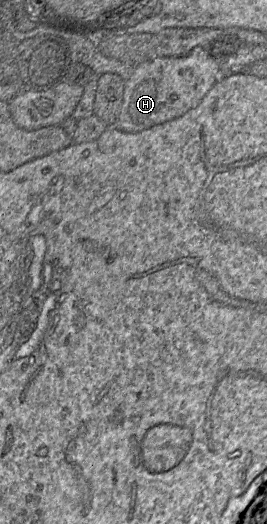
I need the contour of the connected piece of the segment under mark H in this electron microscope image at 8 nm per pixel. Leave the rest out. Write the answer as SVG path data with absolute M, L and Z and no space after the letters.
M196 46L185 56L145 61L124 83L122 106L114 126L135 133L178 118L197 107L219 78L219 63L208 47Z

